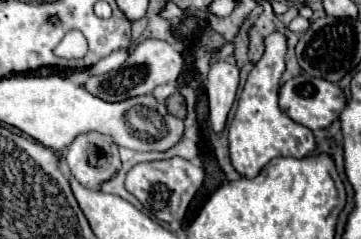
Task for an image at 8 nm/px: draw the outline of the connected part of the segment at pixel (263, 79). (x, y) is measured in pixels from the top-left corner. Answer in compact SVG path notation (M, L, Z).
M273 32L265 38L265 52L247 76L247 84L239 96L237 112L229 126L229 156L235 170L245 178L255 178L261 170L279 156L305 158L315 150L315 136L309 128L293 122L279 108L279 80L285 72L287 38Z

